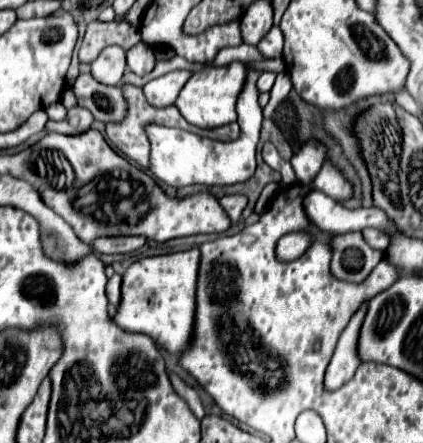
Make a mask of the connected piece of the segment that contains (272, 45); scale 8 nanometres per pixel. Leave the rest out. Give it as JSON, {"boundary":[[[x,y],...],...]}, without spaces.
{"boundary":[[[277,25],[271,27],[269,35],[265,35],[265,39],[261,39],[261,43],[257,45],[257,49],[269,57],[269,59],[275,59],[275,57],[281,57],[281,51],[283,51],[283,35],[281,35],[281,29]]]}

